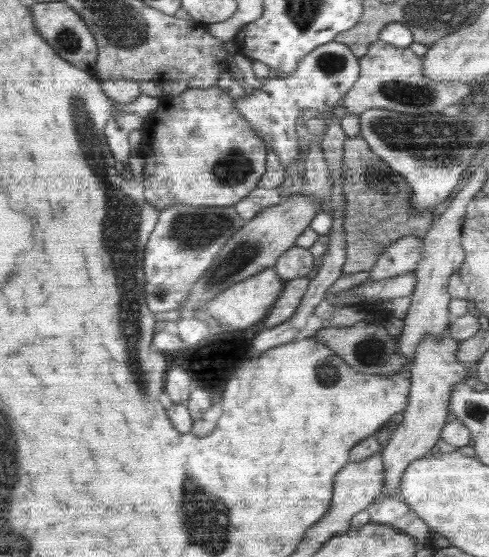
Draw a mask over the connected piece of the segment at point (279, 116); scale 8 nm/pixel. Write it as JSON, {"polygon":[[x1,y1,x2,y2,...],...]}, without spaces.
{"polygon":[[327,42,326,45,319,46,313,50,307,57,301,58,301,62,297,66,295,72,285,74,285,72,273,73,270,77,263,79,262,87,253,90,252,93,237,100,237,109,239,113,245,116,249,121,249,126,264,142,268,143,268,149,274,150,279,156,284,168,293,162,293,158,297,156,297,136,295,136,295,122,297,122,297,114,307,108,310,114,326,115,329,108,333,108,333,104,337,104,343,96,349,92,354,86,354,82,359,78,359,60,357,55,351,52,350,47,341,42]]}

